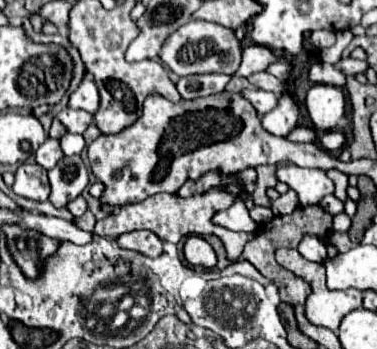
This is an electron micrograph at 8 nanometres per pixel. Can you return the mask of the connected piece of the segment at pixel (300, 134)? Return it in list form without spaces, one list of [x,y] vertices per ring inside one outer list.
[[[296,127],[292,129],[286,139],[290,141],[296,141],[296,143],[310,143],[310,141],[316,141],[316,137],[310,137],[310,129],[308,127]]]

